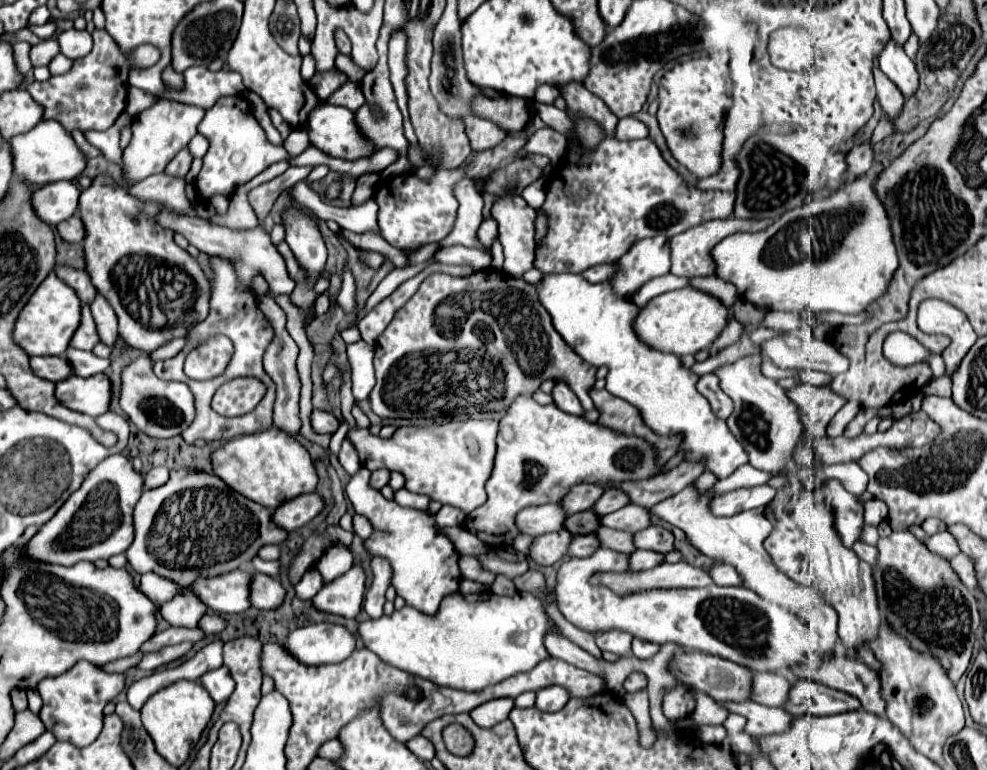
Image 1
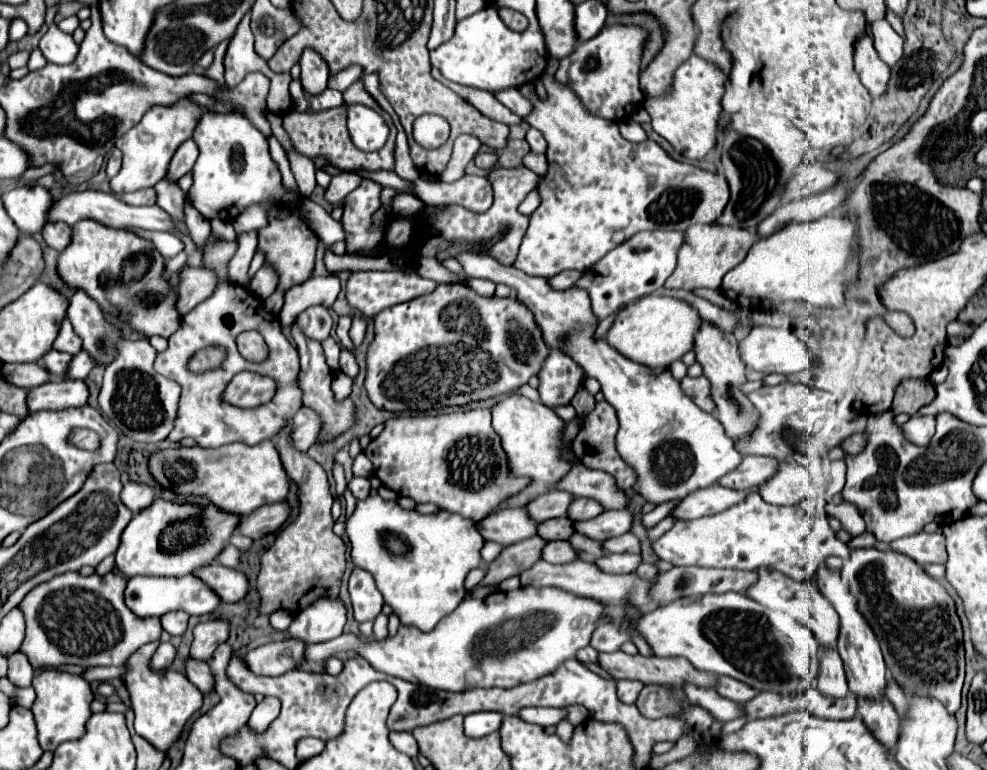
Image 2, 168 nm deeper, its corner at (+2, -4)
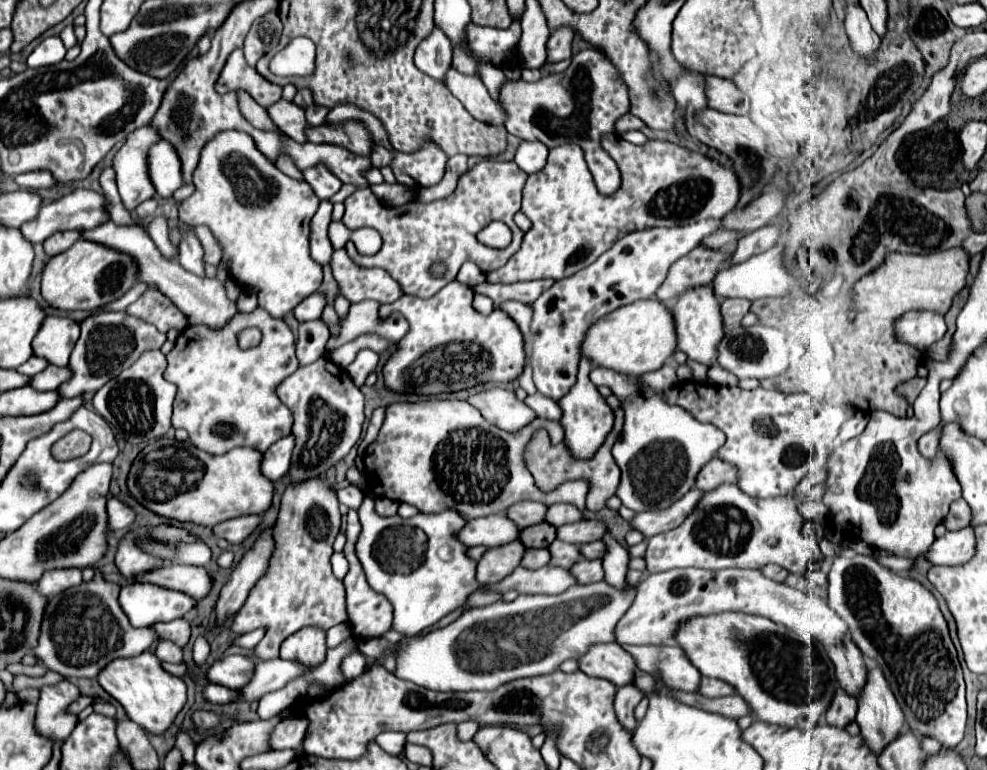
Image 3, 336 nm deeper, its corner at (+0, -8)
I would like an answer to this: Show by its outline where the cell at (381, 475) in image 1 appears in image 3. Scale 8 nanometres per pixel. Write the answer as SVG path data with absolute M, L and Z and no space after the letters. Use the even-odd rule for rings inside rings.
M344 486L344 488L338 490L338 500L342 504L346 504L348 508L356 510L364 500L364 492L360 488L356 488L356 486Z

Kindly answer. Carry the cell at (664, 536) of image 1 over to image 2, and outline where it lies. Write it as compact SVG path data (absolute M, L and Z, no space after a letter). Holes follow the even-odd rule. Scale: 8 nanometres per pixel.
M626 532L624 536L608 538L602 542L604 552L628 552L628 554L640 554L640 542L632 532Z

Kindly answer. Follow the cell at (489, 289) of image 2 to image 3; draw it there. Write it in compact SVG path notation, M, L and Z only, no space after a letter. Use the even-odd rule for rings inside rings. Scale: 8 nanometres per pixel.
M476 294L476 296L474 296L474 308L476 308L478 312L482 312L482 314L490 314L490 312L494 310L494 304L492 304L492 300L490 300L488 296Z

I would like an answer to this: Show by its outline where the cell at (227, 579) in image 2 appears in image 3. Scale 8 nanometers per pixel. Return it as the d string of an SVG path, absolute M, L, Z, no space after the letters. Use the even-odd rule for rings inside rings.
M168 564L166 568L158 568L158 572L150 572L144 582L166 584L166 588L174 588L202 600L210 594L214 580L206 568L188 566L188 564Z

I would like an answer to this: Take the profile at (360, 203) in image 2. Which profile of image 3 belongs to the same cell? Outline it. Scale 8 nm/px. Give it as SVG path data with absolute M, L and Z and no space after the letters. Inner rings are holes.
M484 160L462 176L452 196L428 204L412 201L400 208L382 204L370 188L358 188L352 196L344 200L344 224L350 230L358 230L362 226L378 230L382 236L382 248L374 256L364 256L356 250L352 242L348 242L346 252L360 266L384 268L406 294L430 298L456 278L460 266L466 260L476 262L480 270L488 274L496 268L502 268L518 252L524 232L516 226L514 214L520 210L526 178L528 174L522 172L514 162ZM492 220L502 220L512 230L512 244L504 250L490 248L476 238L476 234ZM440 262L446 266L446 272L442 276L432 276L430 268Z

